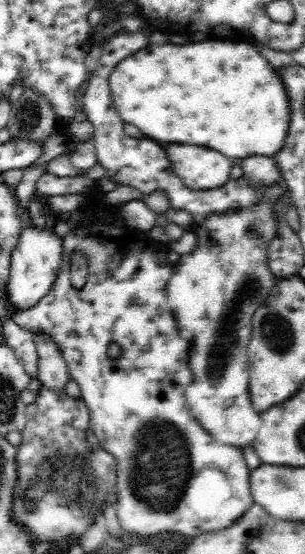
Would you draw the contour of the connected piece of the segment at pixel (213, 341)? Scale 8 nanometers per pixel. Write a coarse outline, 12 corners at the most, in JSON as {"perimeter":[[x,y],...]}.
{"perimeter":[[275,156],[241,160],[260,196],[195,224],[166,282],[212,440],[253,445],[246,346],[279,280]]}

